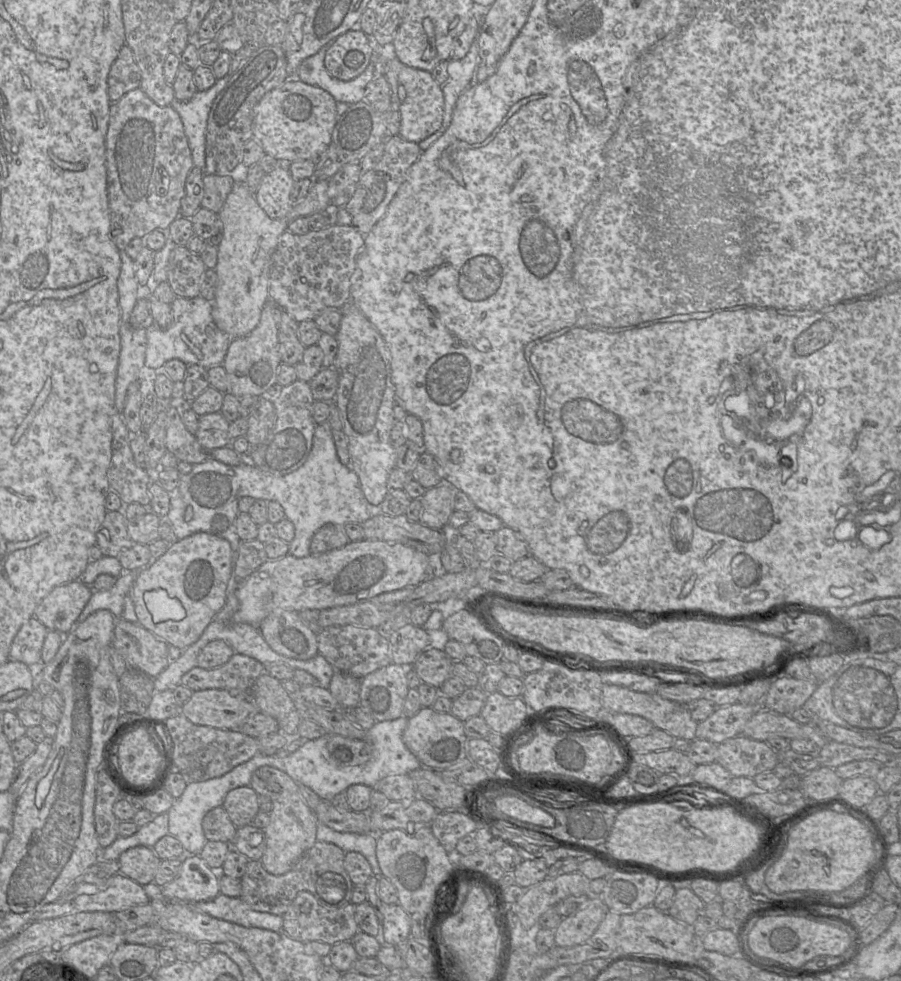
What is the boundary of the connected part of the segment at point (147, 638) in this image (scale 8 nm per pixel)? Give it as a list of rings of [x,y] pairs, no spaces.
[[[115,619],[112,646],[129,668],[155,678],[170,663],[168,644],[139,623]]]

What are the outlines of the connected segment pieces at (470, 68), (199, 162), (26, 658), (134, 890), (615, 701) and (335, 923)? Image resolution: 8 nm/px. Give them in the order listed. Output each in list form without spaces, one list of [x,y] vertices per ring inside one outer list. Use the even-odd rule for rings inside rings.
[[[473,41],[467,55],[460,60],[449,60],[448,79],[442,85],[444,95],[444,116],[442,126],[435,133],[418,143],[422,151],[427,150],[448,129],[455,104],[463,91],[476,79],[479,42]]]
[[[227,73],[216,80],[209,89],[198,91],[186,101],[173,99],[171,106],[180,115],[184,132],[188,140],[195,167],[205,174],[206,168],[206,128],[210,109],[214,99],[222,91],[233,74]]]
[[[35,616],[31,617],[16,633],[10,647],[10,658],[30,667],[44,665],[41,656],[47,632],[44,624]]]
[[[122,873],[111,876],[105,889],[95,894],[82,894],[73,900],[75,911],[104,912],[118,912],[149,902],[143,886]]]
[[[603,684],[602,701],[605,709],[616,713],[627,713],[644,717],[651,721],[656,728],[666,731],[675,738],[690,741],[696,739],[696,730],[699,723],[692,718],[687,704],[680,704],[665,699],[657,693],[637,692],[613,684]]]
[[[300,891],[282,915],[283,932],[290,938],[302,943],[321,941],[330,945],[342,941],[351,941],[360,931],[355,919],[355,904],[348,903],[342,907],[325,907],[313,894]]]

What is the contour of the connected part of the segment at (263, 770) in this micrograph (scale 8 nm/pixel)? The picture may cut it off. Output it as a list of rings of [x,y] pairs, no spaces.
[[[261,766],[256,769],[252,774],[250,786],[257,794],[267,796],[272,801],[270,822],[265,828],[266,847],[260,861],[270,874],[285,874],[316,843],[318,819],[303,800],[297,782],[275,767]]]

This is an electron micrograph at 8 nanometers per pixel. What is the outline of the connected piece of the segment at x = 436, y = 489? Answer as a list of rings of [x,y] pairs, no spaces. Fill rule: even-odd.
[[[446,480],[427,489],[419,497],[423,505],[419,522],[429,528],[441,530],[454,511],[454,497],[455,487]]]

